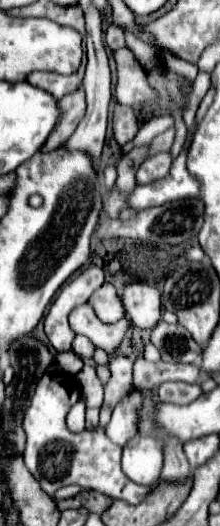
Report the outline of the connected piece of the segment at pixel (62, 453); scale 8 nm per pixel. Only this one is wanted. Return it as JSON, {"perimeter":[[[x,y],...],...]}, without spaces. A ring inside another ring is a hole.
{"perimeter":[[[45,373],[37,383],[31,407],[25,413],[23,429],[27,433],[27,447],[23,461],[31,475],[39,481],[41,489],[53,497],[53,493],[65,485],[79,485],[83,489],[105,493],[111,499],[121,499],[127,503],[141,503],[147,495],[147,487],[133,483],[121,471],[121,447],[115,445],[103,427],[85,429],[81,433],[71,433],[65,425],[67,411],[79,399],[77,383],[67,375]]]}

